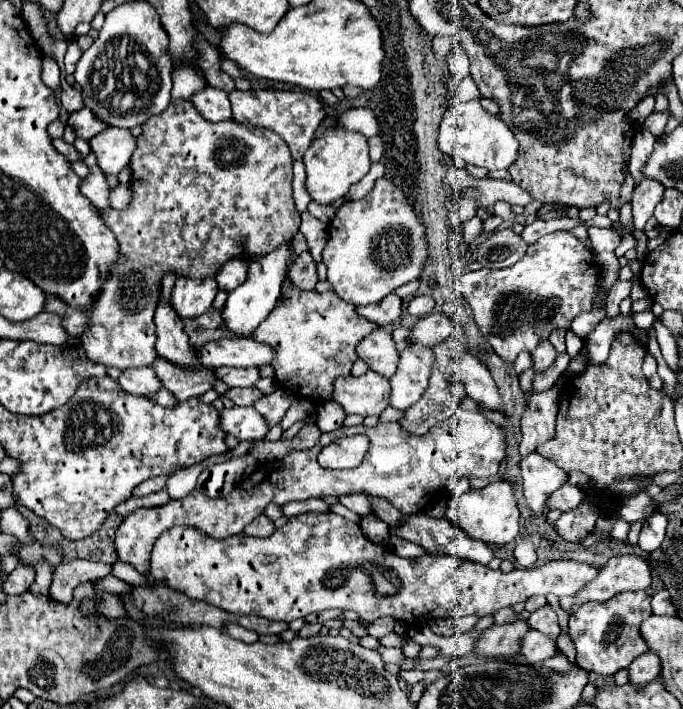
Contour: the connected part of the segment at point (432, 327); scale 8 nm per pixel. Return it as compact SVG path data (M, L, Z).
M429 314L421 318L413 328L407 338L407 342L415 342L427 348L433 348L447 340L455 332L455 322L449 320L447 314Z

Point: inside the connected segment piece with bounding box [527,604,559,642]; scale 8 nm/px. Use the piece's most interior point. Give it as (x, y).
(545, 620)

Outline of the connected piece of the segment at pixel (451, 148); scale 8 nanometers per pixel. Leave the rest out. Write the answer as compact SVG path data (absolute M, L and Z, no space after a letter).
M479 98L457 104L445 112L439 124L437 146L453 160L455 166L464 163L483 166L487 170L507 170L517 158L517 140L513 132L503 124L499 116L485 112L479 104Z

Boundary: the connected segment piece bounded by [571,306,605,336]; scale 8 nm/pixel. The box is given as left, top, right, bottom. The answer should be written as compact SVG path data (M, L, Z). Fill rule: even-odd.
M605 306L591 310L589 313L581 313L573 318L571 332L575 332L577 336L587 336L603 318L605 318Z

